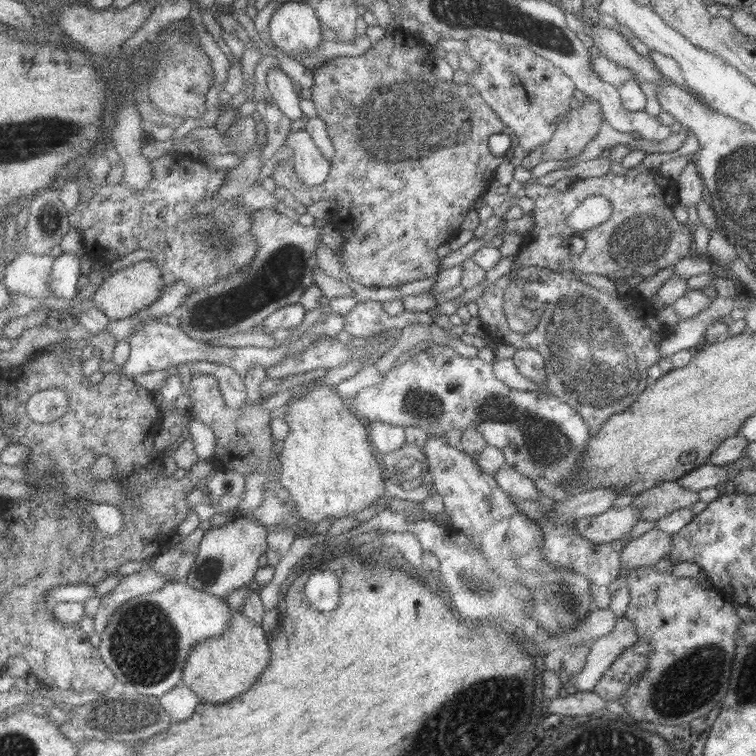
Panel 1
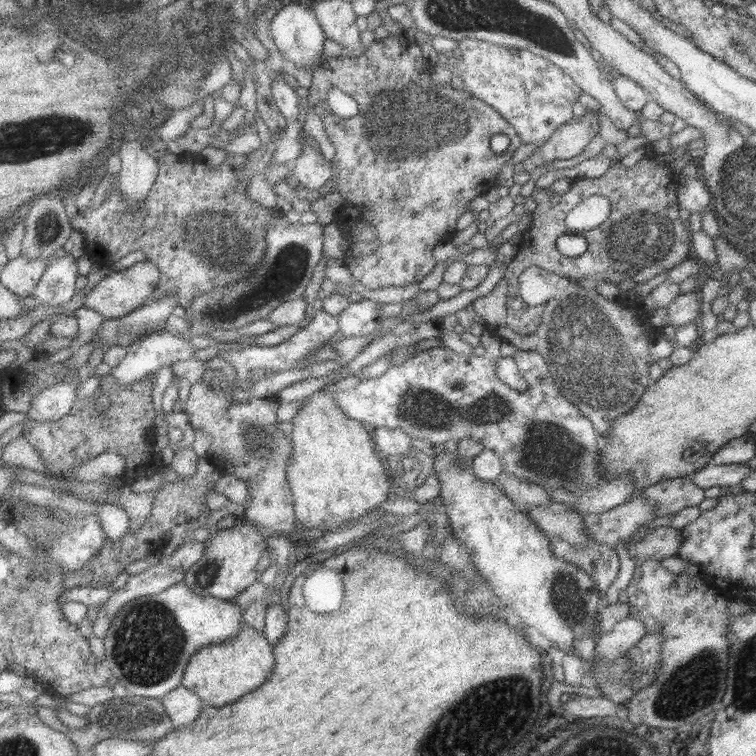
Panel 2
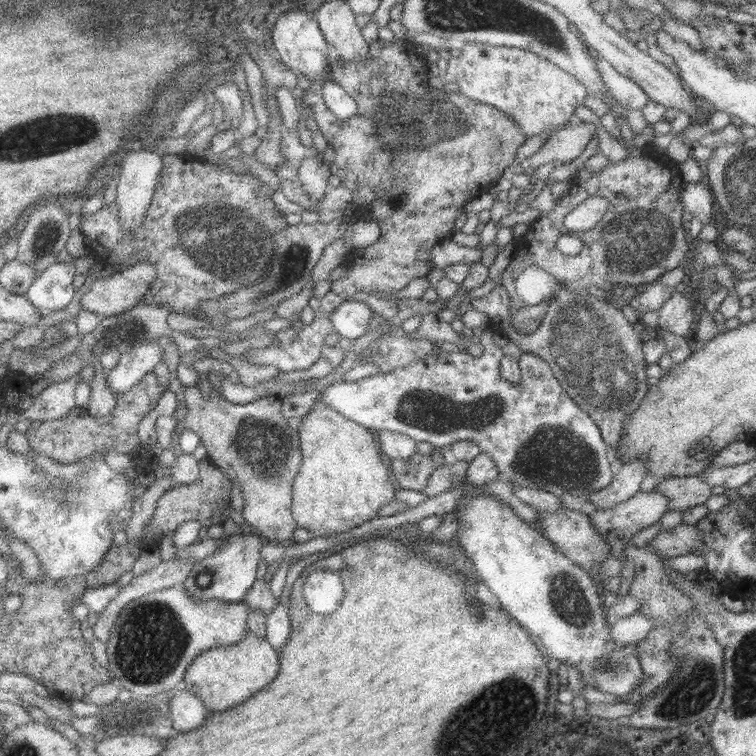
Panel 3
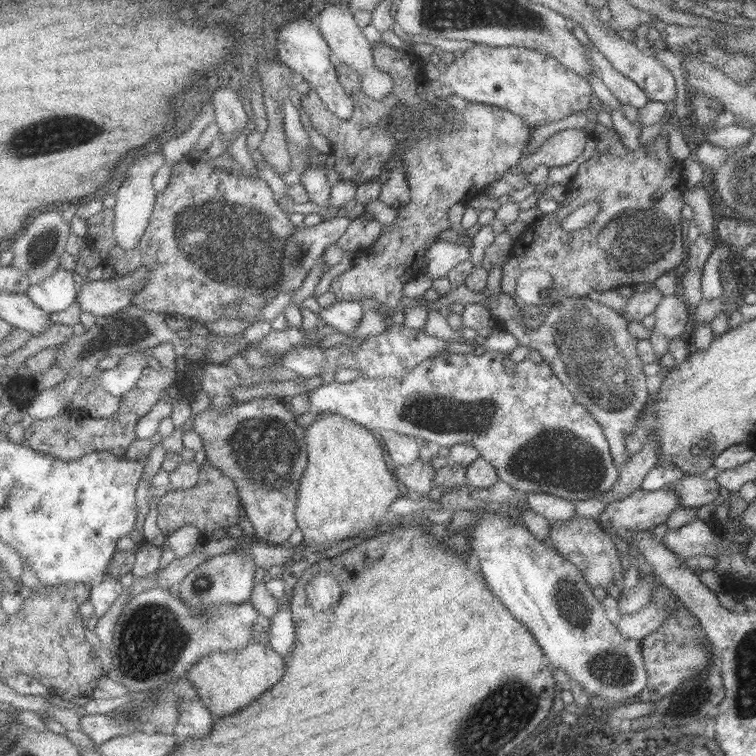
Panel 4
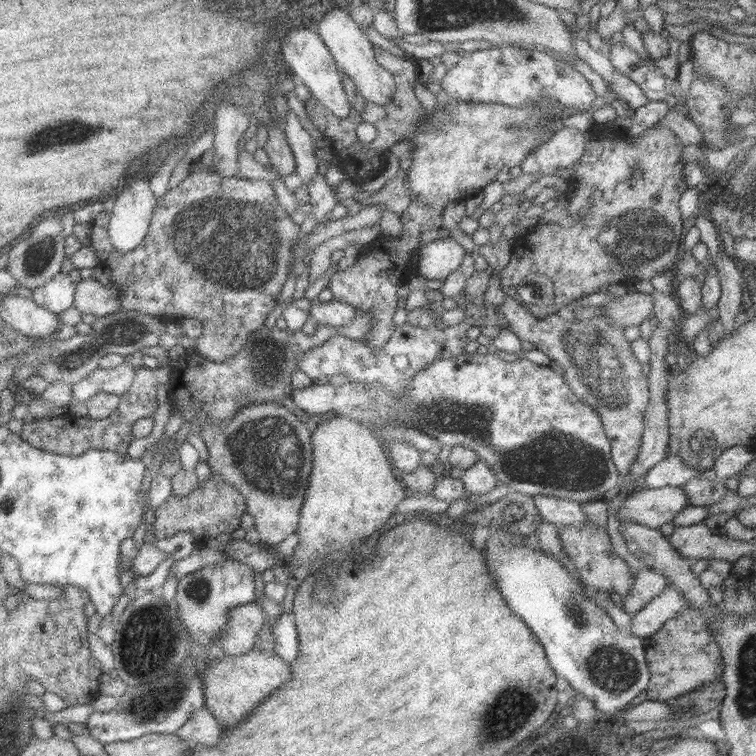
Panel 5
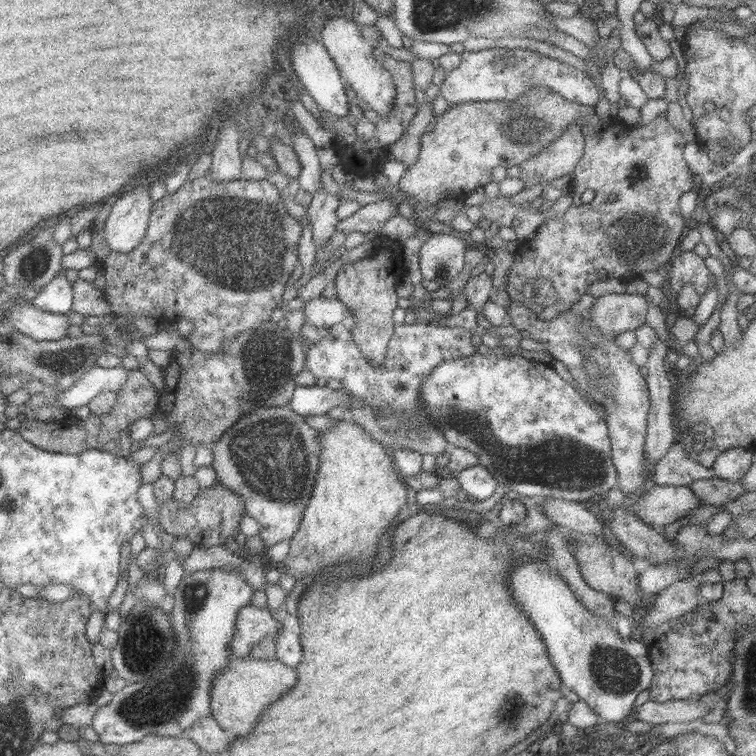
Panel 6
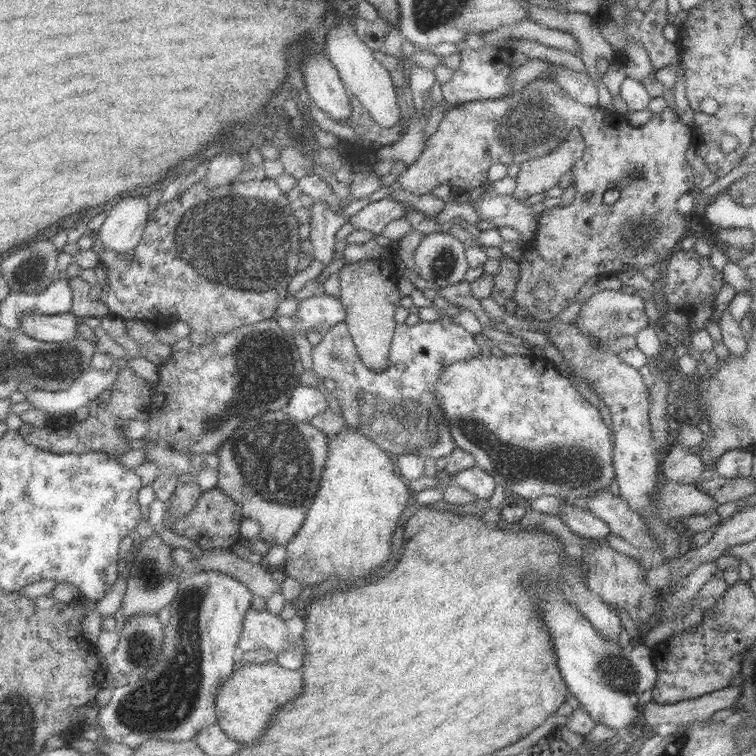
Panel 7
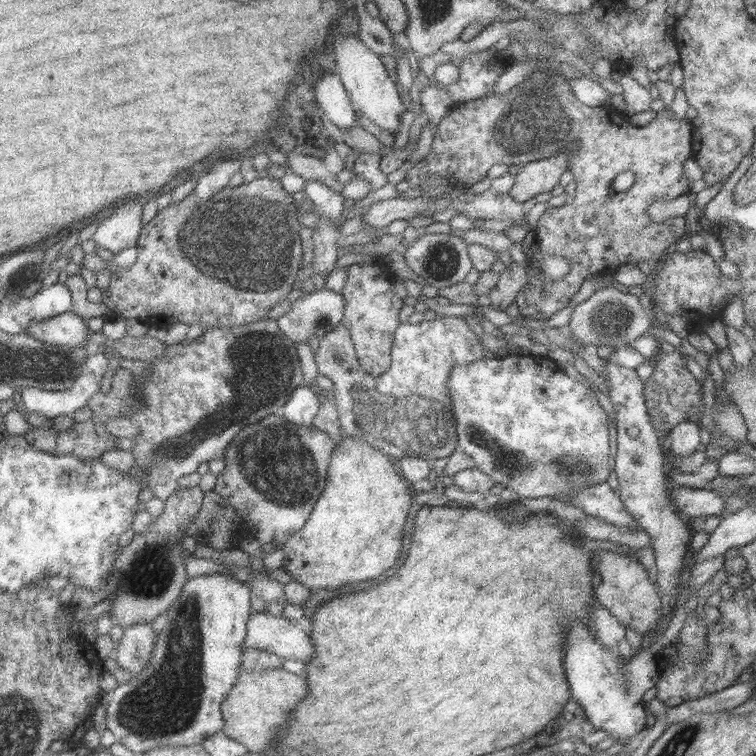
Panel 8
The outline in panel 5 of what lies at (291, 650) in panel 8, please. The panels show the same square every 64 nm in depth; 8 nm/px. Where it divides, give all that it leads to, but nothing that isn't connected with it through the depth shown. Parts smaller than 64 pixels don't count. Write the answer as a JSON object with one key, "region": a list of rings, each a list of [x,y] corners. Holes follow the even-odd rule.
{"region":[[[248,603],[246,605],[240,605],[236,609],[232,609],[230,626],[221,634],[218,649],[223,655],[242,656],[249,654],[252,650],[257,648],[259,634],[262,633],[268,620],[271,620],[271,617],[268,618],[268,614],[264,612],[262,605],[256,603]]]}

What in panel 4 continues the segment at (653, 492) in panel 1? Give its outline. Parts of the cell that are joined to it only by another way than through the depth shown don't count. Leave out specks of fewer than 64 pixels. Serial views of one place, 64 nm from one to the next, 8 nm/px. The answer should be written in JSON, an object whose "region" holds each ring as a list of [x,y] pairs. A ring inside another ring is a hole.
{"region":[[[684,475],[680,480],[670,483],[666,487],[679,496],[679,506],[683,508],[697,508],[705,504],[711,504],[720,495],[719,484],[715,479],[706,479],[701,475]]]}

